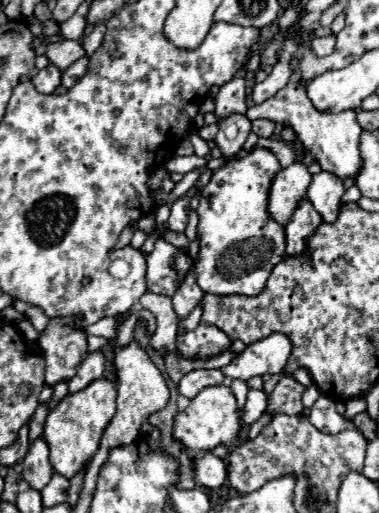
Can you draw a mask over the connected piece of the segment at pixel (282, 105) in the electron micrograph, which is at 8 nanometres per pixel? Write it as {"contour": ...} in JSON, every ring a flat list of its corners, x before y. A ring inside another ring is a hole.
{"contour":[[292,59,292,77,290,77,288,85,284,89,280,89,272,99,264,101,262,105,252,105,246,111,246,117,252,121,258,117,266,117,266,119,272,119,274,123,292,125,296,137,318,159,322,169,338,175,340,179,356,177,356,173,360,169,358,141,360,141,360,133,362,133,362,129,356,121,356,111,354,109,340,111,340,113,318,111,312,105,312,101,308,101,308,95,304,93,304,85,306,85,306,81,302,81,302,77,300,77,300,63,296,59]]}

